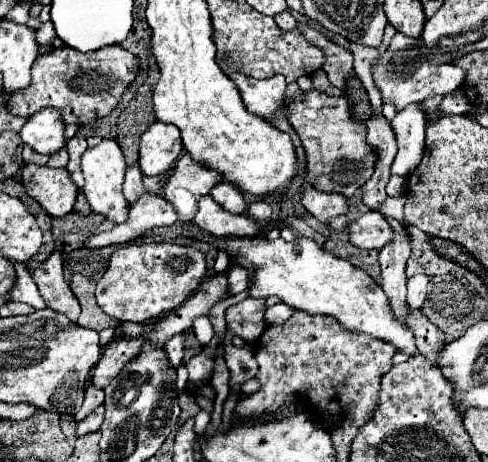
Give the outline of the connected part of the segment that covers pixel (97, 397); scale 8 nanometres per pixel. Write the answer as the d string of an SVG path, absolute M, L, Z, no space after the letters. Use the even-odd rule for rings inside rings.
M86 388L86 398L84 398L84 404L82 404L82 408L76 412L76 422L78 420L82 420L82 418L86 418L94 408L98 408L98 406L102 406L104 404L104 392L102 390L96 390L96 388Z

